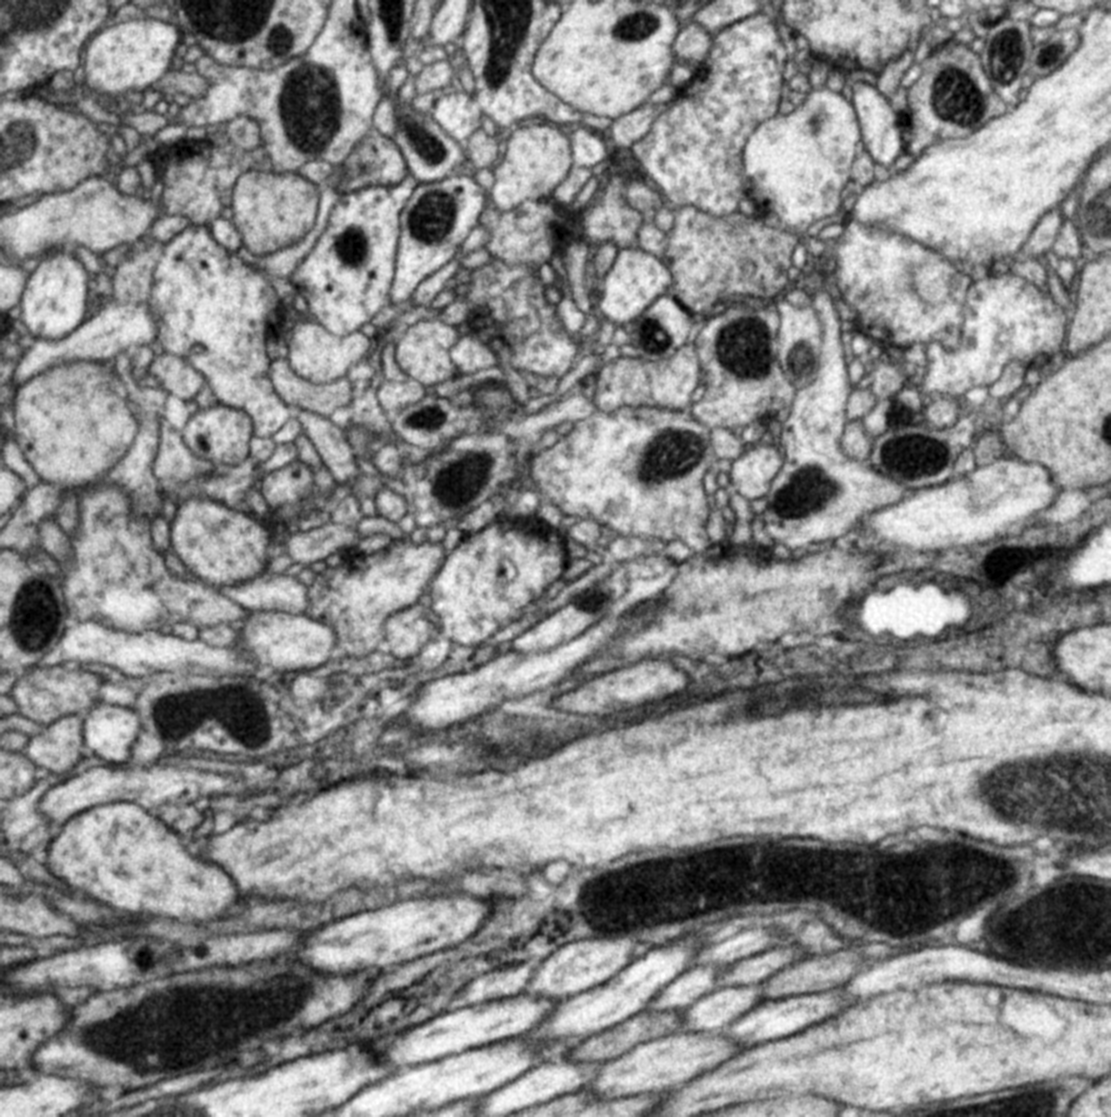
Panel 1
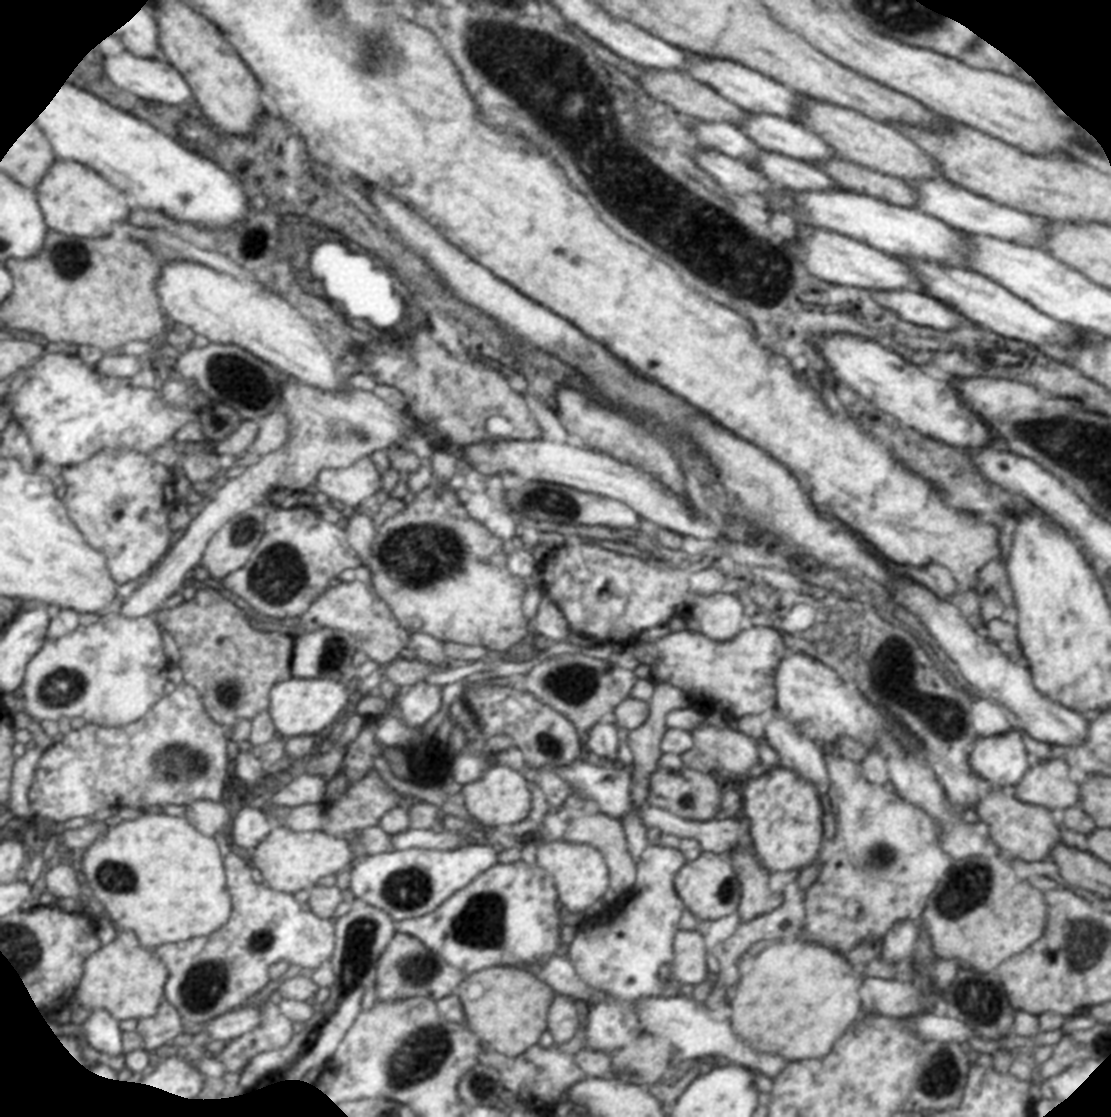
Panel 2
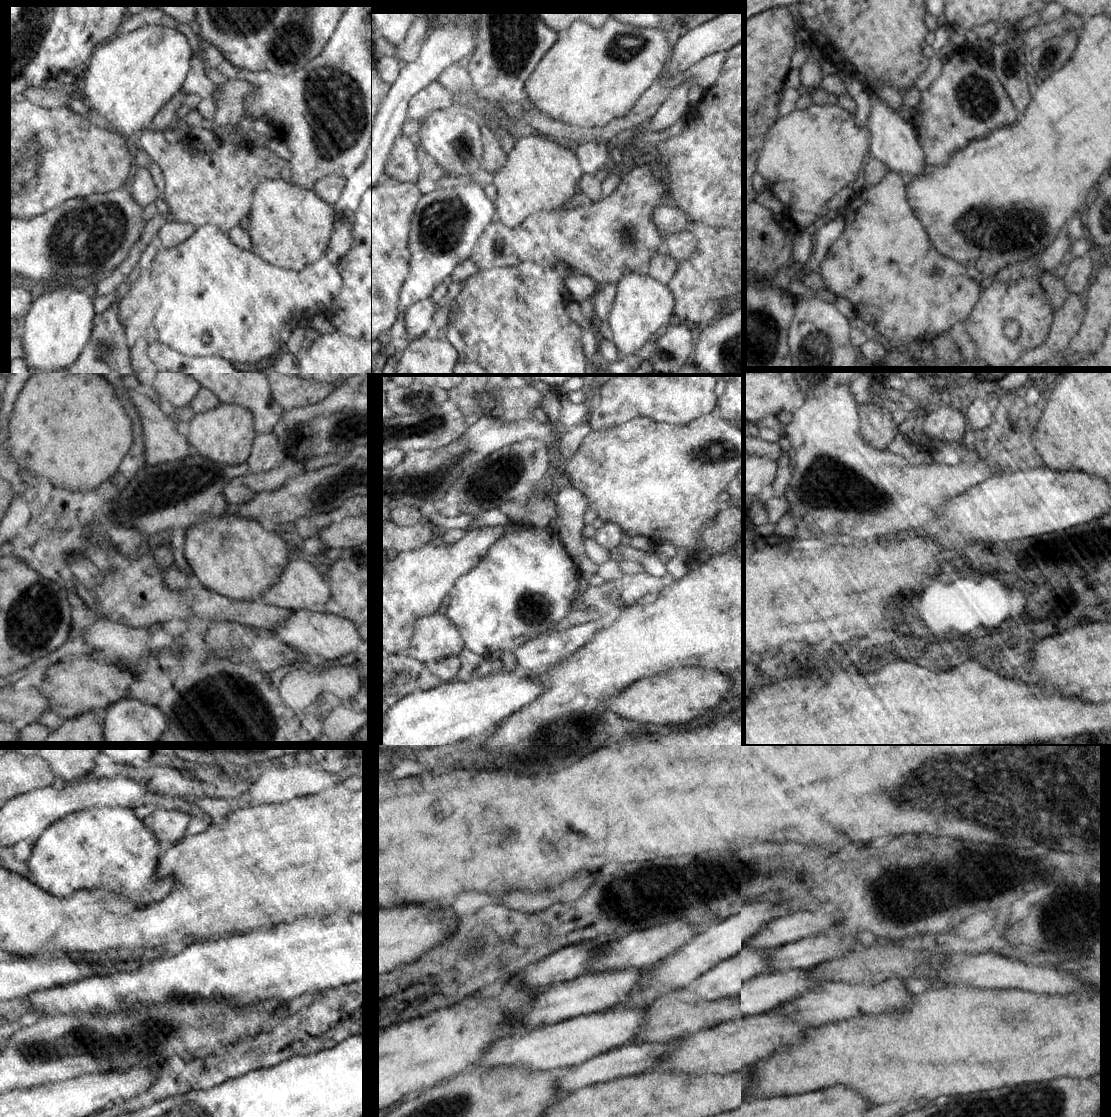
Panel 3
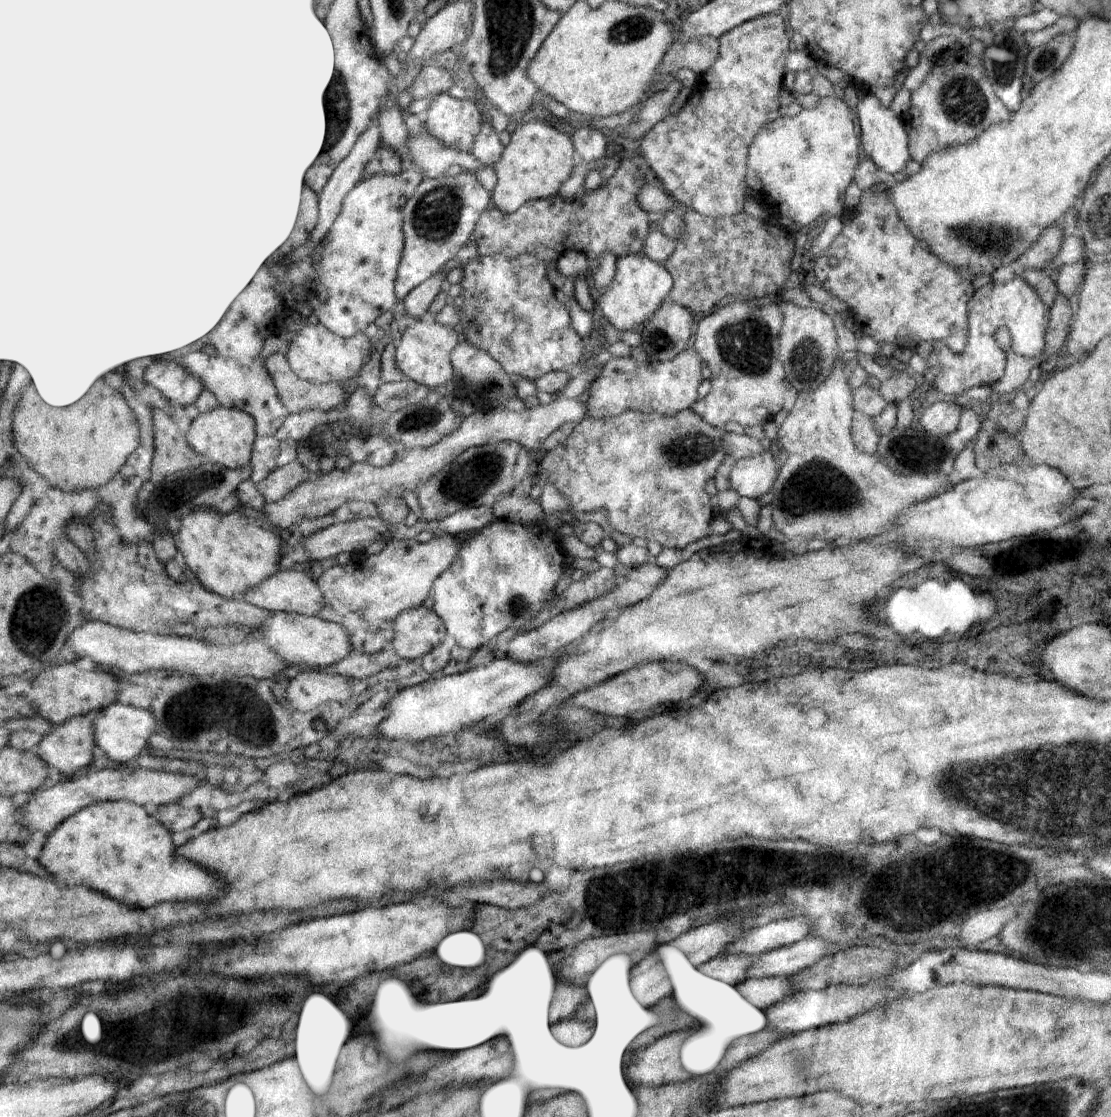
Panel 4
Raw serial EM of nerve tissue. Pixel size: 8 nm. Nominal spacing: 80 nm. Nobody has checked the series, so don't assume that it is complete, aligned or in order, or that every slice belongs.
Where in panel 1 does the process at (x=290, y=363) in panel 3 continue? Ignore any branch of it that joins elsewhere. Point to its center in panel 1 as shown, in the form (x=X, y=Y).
(x=295, y=391)

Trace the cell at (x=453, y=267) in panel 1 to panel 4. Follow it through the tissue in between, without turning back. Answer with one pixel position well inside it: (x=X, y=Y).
(x=418, y=303)

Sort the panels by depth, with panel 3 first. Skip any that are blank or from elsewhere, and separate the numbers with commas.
3, 4, 1, 2

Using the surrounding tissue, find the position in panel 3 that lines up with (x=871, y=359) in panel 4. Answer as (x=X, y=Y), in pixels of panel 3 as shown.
(x=877, y=352)

